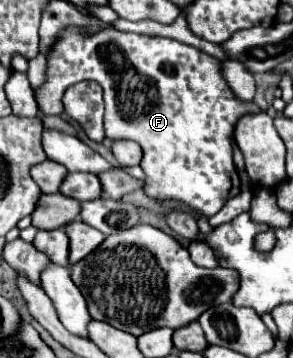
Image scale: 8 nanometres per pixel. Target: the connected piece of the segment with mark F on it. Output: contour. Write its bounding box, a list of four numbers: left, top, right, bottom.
[33,26,259,216]

